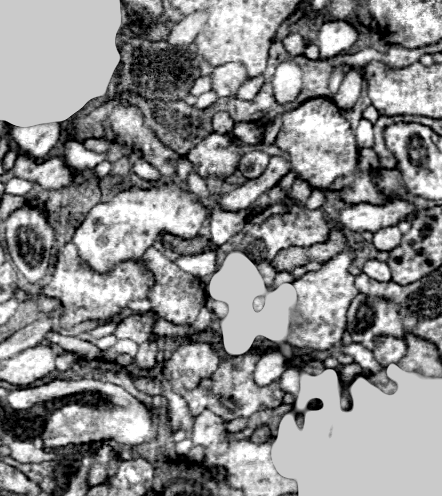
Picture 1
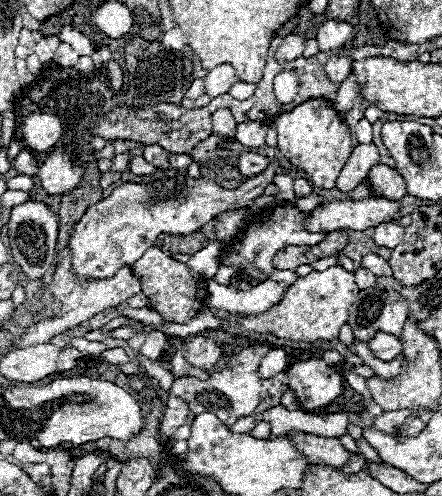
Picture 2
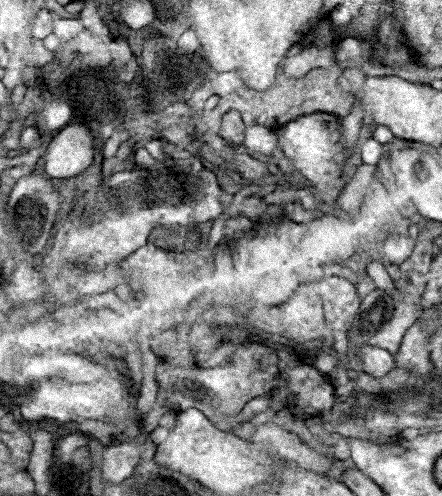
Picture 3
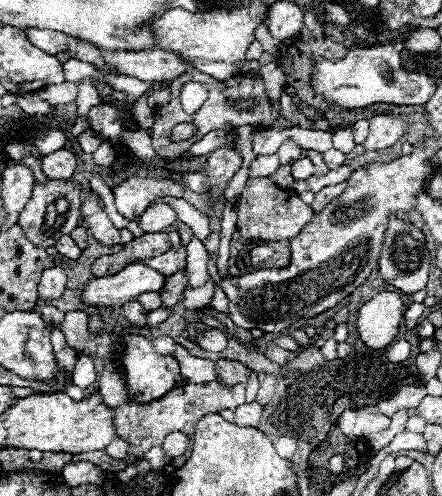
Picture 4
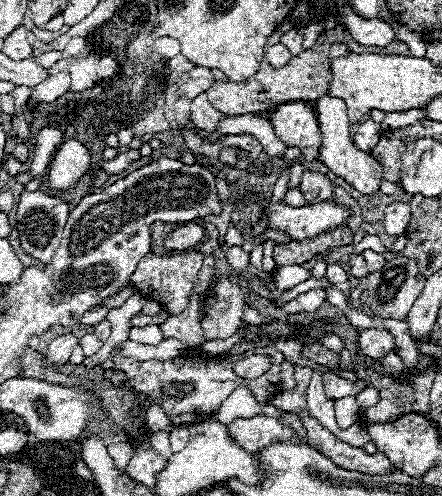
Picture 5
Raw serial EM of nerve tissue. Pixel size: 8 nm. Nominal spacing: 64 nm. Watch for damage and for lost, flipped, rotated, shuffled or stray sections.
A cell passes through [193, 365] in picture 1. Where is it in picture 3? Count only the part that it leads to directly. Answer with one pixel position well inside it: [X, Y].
[204, 336]

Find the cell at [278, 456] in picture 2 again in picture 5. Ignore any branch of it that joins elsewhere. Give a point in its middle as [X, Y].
[211, 458]

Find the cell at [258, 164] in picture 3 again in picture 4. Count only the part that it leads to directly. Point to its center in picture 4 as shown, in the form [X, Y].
[216, 341]

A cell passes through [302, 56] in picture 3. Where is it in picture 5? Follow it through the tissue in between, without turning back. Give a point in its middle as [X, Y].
[279, 53]

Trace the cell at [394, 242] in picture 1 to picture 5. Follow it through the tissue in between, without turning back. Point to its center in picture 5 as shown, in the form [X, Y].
[397, 217]

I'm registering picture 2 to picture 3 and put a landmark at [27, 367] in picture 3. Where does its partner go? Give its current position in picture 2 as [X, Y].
[37, 394]

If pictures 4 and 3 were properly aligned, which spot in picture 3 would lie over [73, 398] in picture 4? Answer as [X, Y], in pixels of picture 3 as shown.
[387, 129]

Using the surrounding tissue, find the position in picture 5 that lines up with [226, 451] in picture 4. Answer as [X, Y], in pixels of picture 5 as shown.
[229, 45]

